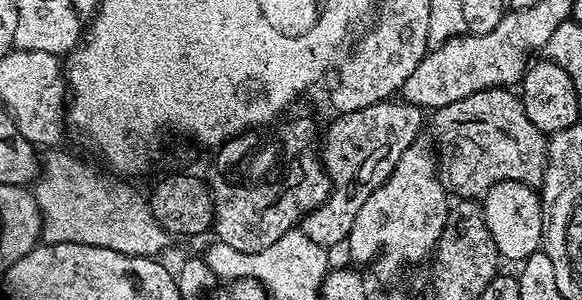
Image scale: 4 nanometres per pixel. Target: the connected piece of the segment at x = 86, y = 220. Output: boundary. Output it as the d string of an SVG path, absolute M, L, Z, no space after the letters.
M54 155L50 159L50 170L42 174L36 187L37 202L43 212L46 210L45 240L49 244L74 241L105 246L140 257L159 256L170 235L154 215L151 200L126 182L129 180L102 171L78 155Z

